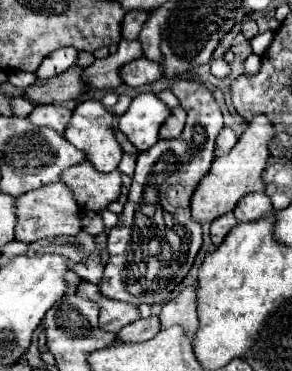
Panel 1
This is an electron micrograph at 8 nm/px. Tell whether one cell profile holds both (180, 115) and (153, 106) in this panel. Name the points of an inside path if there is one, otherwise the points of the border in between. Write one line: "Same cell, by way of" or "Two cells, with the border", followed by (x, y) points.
Two cells, with the border (159, 139), (159, 131), (162, 127), (162, 124), (165, 124), (166, 120), (169, 119), (169, 117), (172, 115), (171, 109)

